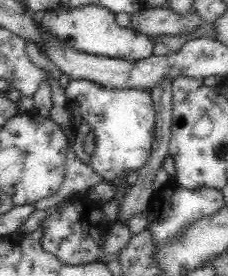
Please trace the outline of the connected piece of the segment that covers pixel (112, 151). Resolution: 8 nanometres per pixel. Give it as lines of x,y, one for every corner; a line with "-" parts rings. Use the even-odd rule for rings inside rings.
72,79
64,88
67,97
67,107
73,117
73,135
75,138
75,154
81,162
93,168
95,172
103,176
107,184
121,184
126,172
143,169
147,165
151,150
153,150
155,139
156,112
150,90
139,90
139,88
107,88
87,79
-
87,135
95,136
95,150
87,154
83,150
84,140

